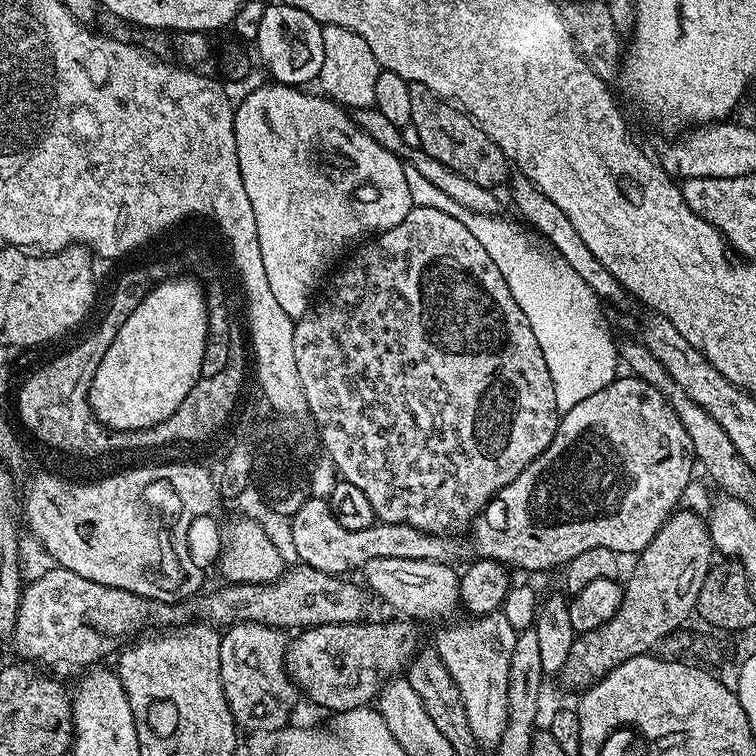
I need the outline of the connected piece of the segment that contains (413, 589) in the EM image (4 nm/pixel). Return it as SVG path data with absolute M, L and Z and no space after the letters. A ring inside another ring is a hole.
M374 558L362 569L362 576L368 579L367 587L373 593L377 592L390 607L393 613L413 621L436 620L439 616L448 616L460 604L460 576L457 569L451 564L439 564L438 562L426 562L414 558Z

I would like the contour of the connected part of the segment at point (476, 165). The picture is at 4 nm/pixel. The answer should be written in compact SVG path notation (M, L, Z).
M409 83L410 90L410 128L416 131L419 147L426 154L438 159L443 166L456 171L470 182L491 190L499 189L499 184L507 185L510 180L510 165L502 150L466 113L454 104L434 95L421 84Z

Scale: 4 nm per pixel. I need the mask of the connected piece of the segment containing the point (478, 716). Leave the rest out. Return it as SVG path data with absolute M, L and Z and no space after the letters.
M498 611L491 612L489 616L468 618L465 624L452 624L442 629L434 641L436 653L458 686L470 730L474 730L474 738L488 750L496 748L508 725L510 660L514 658L517 635L503 611Z

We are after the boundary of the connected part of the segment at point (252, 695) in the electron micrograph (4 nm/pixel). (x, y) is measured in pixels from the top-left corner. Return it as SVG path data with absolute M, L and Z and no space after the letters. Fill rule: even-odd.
M249 620L237 622L220 638L220 669L224 680L224 697L232 716L245 733L273 732L289 727L296 708L298 689L288 677L284 655L289 637L283 628L271 628Z

